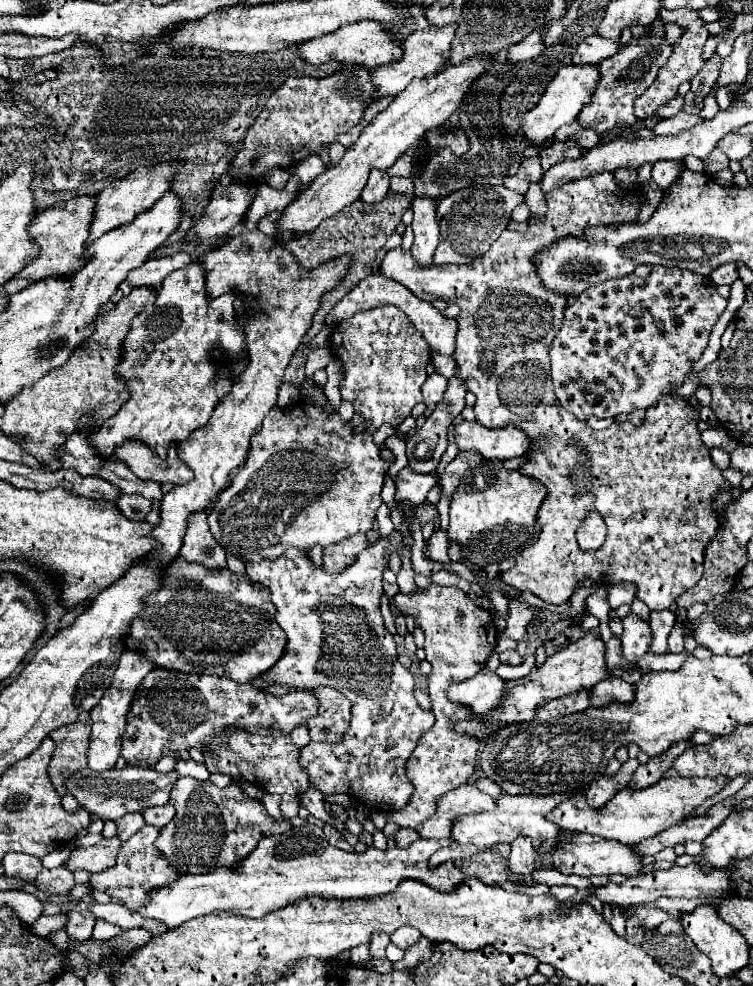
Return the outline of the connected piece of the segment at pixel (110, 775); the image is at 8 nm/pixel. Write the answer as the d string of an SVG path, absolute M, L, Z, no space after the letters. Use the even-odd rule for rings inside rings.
M86 767L68 777L66 789L70 795L74 795L78 799L82 809L94 813L102 821L106 821L106 819L116 821L118 817L124 817L126 813L142 813L148 807L166 805L170 801L170 789L178 781L178 777L180 777L178 771L158 773L156 769L146 769L146 767L108 769L104 773L98 773L98 771L92 771Z

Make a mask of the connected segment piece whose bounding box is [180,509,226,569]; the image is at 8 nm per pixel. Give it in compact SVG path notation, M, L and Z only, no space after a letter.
M206 509L196 511L188 517L188 527L186 527L180 555L186 561L196 561L210 569L226 567L224 549L210 533L208 521L206 521Z

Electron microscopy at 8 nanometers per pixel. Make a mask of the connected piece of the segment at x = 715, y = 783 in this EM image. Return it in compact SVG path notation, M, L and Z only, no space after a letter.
M670 777L660 779L658 783L646 787L646 789L632 789L626 787L618 791L604 807L592 809L586 801L580 801L580 797L586 797L584 791L576 791L572 797L562 801L554 811L548 813L548 819L556 823L560 829L580 831L580 833L592 833L598 837L606 837L612 841L618 841L622 845L636 845L638 841L650 839L658 835L660 831L670 829L672 825L684 821L688 813L692 813L698 805L702 805L708 797L722 791L728 783L726 777Z

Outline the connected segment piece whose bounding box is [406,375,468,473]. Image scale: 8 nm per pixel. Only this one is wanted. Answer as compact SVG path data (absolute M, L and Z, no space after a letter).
M454 375L452 379L448 379L448 389L446 389L442 401L434 407L434 411L432 411L432 415L426 419L426 423L424 423L422 427L418 427L418 431L416 431L416 441L406 441L408 467L418 469L418 473L430 473L430 471L434 471L434 469L438 467L440 457L444 455L446 445L448 445L448 441L446 441L446 431L448 431L450 423L454 421L454 417L466 407L466 401L464 401L466 391L468 391L468 387L466 387L466 383L464 383L464 379L460 379L460 377L456 377L456 375Z

